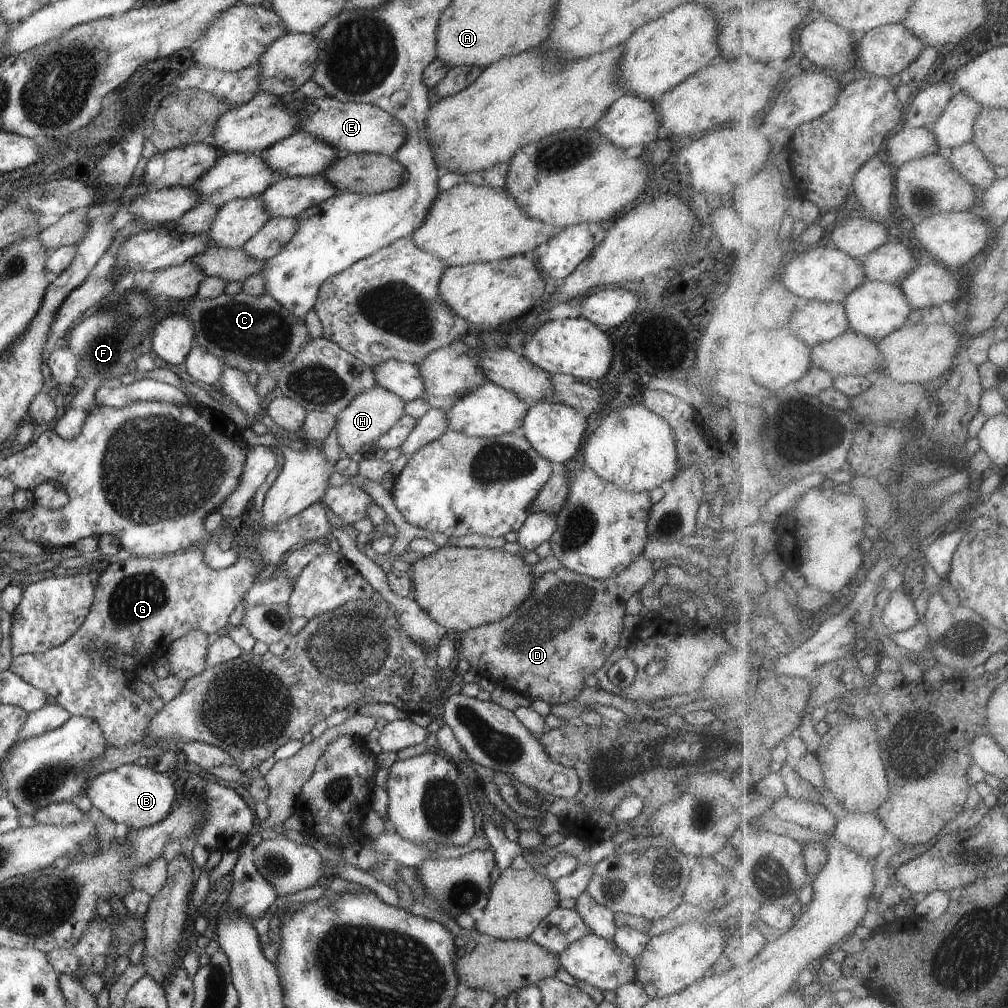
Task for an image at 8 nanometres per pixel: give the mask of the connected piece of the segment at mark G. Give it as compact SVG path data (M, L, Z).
M192 546L192 548L186 549L183 552L169 555L154 555L149 557L132 557L128 555L127 559L124 561L110 563L98 578L98 584L95 586L94 602L82 626L80 626L66 642L63 642L57 647L48 649L46 652L38 654L26 653L25 655L13 657L8 670L17 674L24 682L38 689L42 689L42 692L45 692L49 698L56 698L57 703L62 706L62 708L65 708L71 716L78 715L95 720L102 729L106 746L119 749L125 747L127 744L135 745L142 741L147 736L147 729L152 719L156 716L157 711L152 707L149 699L144 699L144 697L137 694L132 687L135 684L134 680L136 680L136 678L134 678L136 668L142 666L142 664L146 664L148 660L156 662L160 657L167 654L171 642L188 634L190 631L201 630L207 635L214 633L220 635L224 633L229 626L228 617L245 598L245 594L257 580L256 575L260 574L260 572L268 566L268 564L262 561L259 562L258 559L252 560L250 557L240 556L233 565L225 569L215 570L204 563L203 556L204 554L199 549L199 546Z

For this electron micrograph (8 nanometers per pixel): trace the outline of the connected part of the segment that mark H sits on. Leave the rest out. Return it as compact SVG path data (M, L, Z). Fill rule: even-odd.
M375 384L370 390L361 392L337 416L336 430L342 456L350 457L361 452L364 445L373 445L385 432L388 432L404 415L405 400L387 388Z

